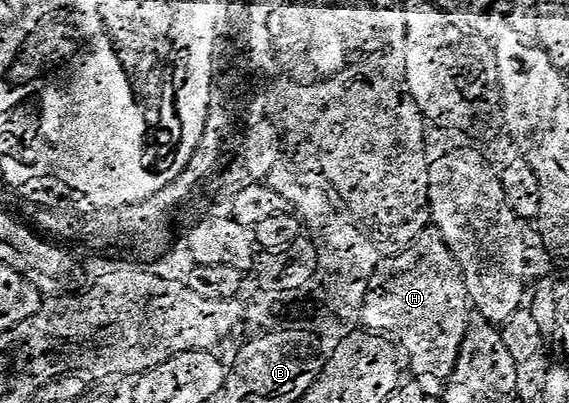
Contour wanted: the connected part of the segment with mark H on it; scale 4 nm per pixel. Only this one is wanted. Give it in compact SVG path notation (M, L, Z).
M439 220L424 221L408 245L376 260L367 288L367 321L398 334L417 368L450 370L459 346L464 312L461 271Z

